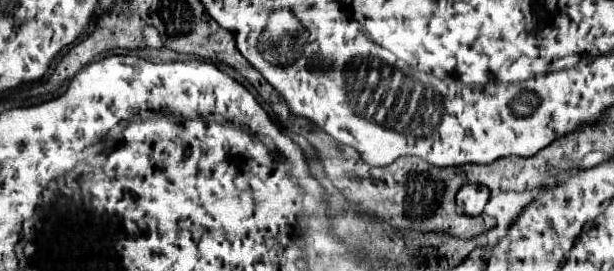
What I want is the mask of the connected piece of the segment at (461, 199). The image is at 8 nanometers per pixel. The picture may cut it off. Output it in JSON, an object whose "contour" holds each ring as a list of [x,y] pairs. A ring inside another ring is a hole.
{"contour":[[[466,184],[456,194],[456,204],[468,214],[468,216],[480,216],[484,212],[484,206],[490,198],[490,190],[480,184]]]}

